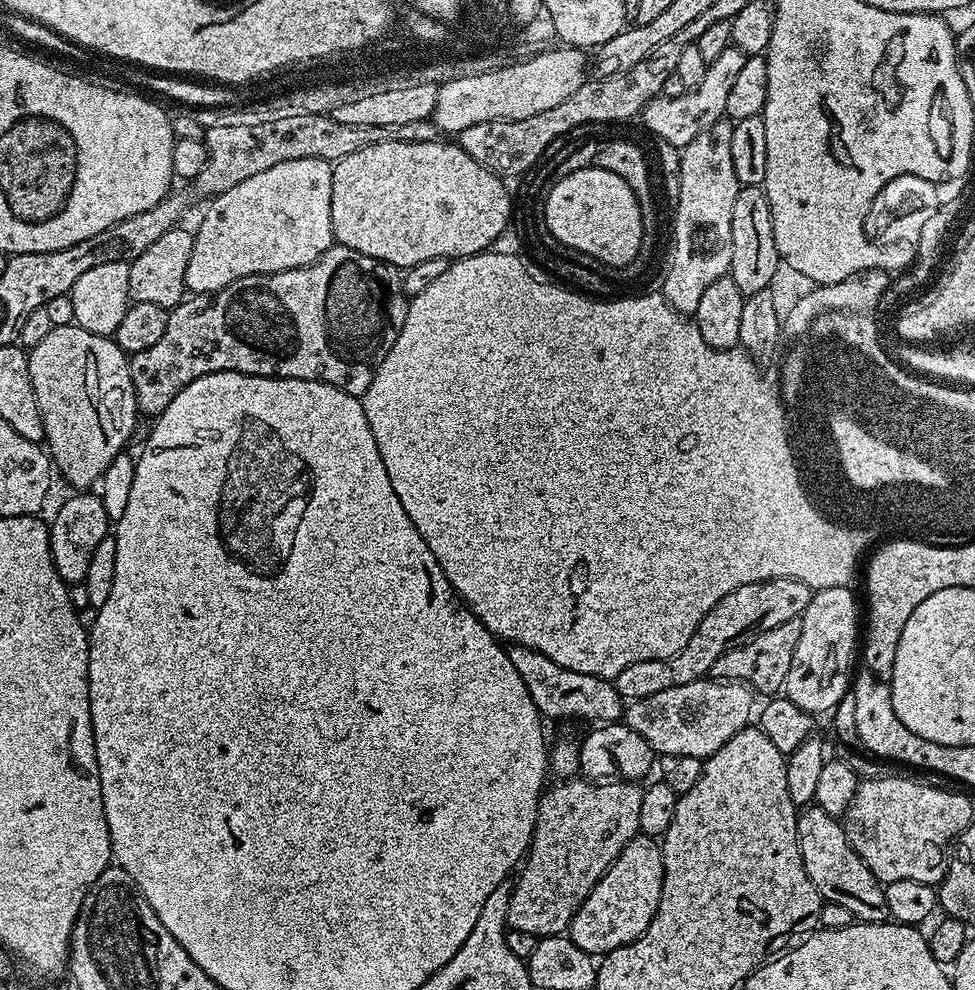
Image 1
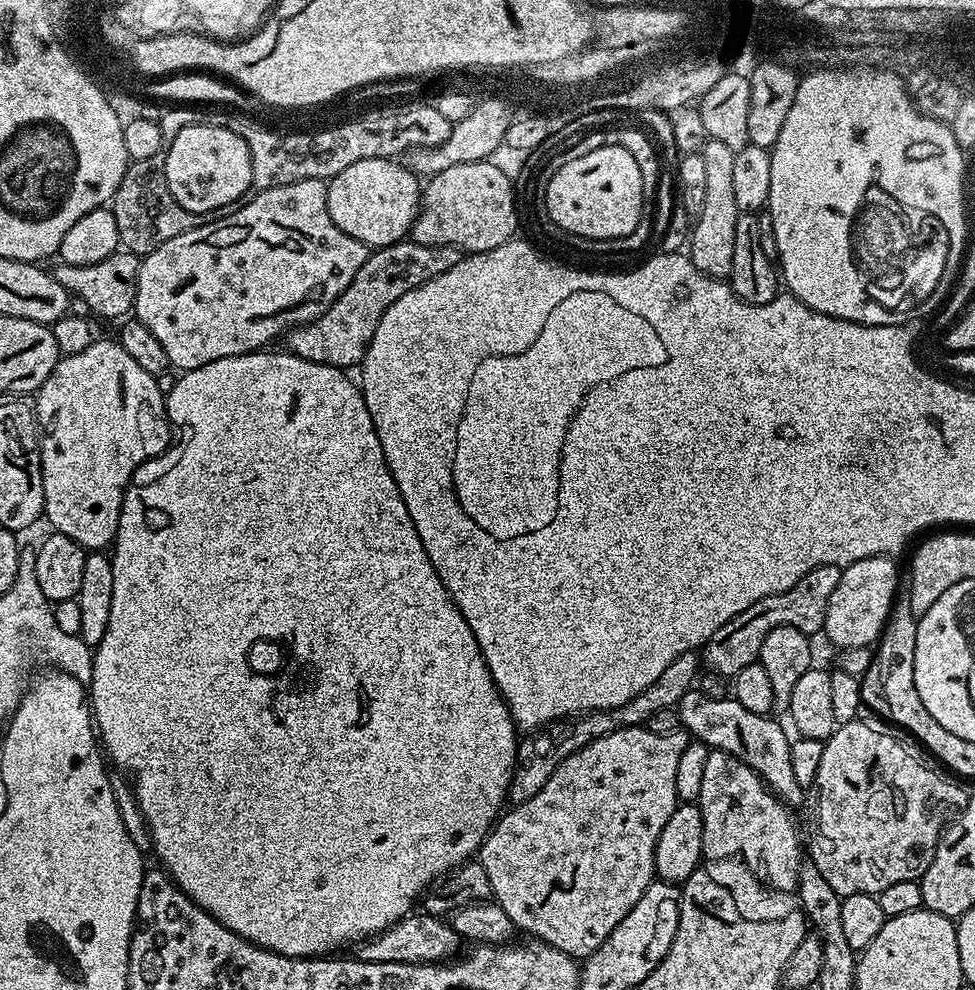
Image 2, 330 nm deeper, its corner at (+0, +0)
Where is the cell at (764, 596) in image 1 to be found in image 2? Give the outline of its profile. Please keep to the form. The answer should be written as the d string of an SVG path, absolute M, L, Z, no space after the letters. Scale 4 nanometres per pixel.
M833 564L818 566L810 570L789 592L770 594L754 606L742 610L726 626L718 626L714 634L704 644L702 649L702 664L709 672L716 672L725 678L734 678L738 670L746 670L746 666L757 663L762 650L762 638L774 630L774 626L794 626L805 632L809 638L815 637L826 622L826 606L830 606L830 594L834 594L840 581L841 569Z

